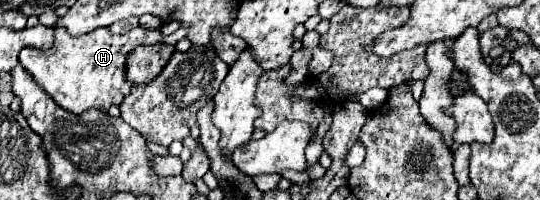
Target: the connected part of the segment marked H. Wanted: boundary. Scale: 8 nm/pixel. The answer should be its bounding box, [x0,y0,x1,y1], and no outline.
[19,27,167,115]

